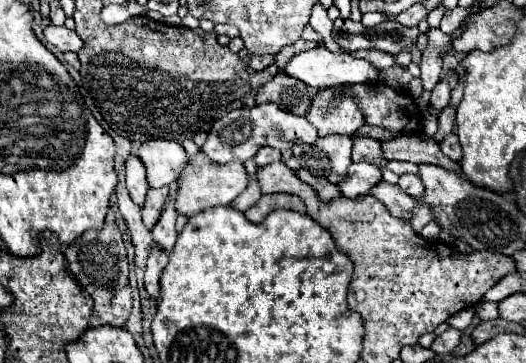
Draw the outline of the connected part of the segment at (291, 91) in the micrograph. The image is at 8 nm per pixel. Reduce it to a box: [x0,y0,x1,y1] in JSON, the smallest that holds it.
[256,72,310,116]

